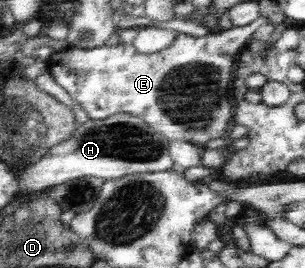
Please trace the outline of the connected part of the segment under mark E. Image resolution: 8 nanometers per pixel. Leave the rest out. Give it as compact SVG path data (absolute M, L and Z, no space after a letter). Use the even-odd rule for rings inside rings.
M259 17L250 25L232 27L201 37L174 31L176 35L171 44L150 55L138 54L134 43L120 42L114 47L103 45L89 49L68 47L51 57L51 61L48 62L49 71L70 97L82 105L91 119L105 119L119 111L130 113L157 130L157 133L165 136L169 142L187 141L203 149L210 139L223 137L230 129L233 106L229 95L230 85L234 79L235 62L253 39L255 31L265 23L268 23L268 20Z

